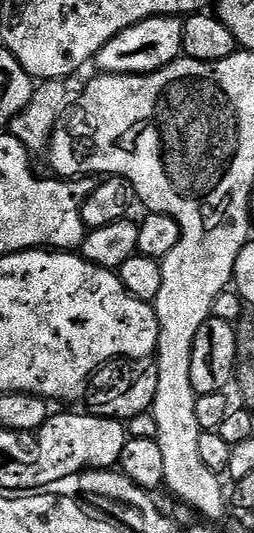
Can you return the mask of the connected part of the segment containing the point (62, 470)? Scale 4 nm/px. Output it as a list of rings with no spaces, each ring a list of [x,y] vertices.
[[[59,412],[51,414],[37,431],[39,455],[35,460],[39,468],[39,480],[67,482],[70,476],[92,470],[111,470],[118,465],[121,450],[125,450],[128,429],[124,421],[105,418],[98,414],[86,416],[83,412]]]

